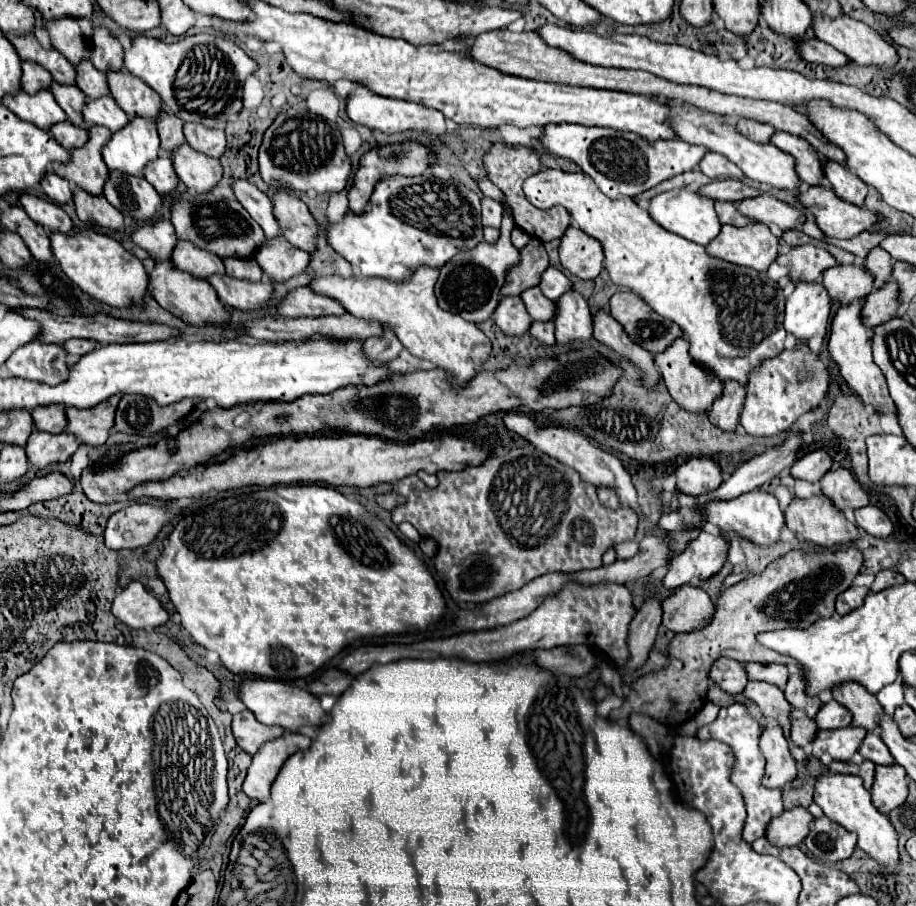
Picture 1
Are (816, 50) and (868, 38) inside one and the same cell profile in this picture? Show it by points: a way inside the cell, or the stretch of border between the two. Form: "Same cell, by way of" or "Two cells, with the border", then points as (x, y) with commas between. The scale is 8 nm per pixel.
Two cells, with the border (817, 38), (830, 44), (839, 52), (843, 52), (845, 56), (848, 56), (848, 59), (852, 60), (852, 63)

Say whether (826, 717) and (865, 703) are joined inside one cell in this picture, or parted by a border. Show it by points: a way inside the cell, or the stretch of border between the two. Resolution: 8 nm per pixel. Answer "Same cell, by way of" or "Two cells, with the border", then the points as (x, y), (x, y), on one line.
Two cells, with the border (834, 699), (837, 702), (839, 702), (839, 704), (842, 704), (845, 708), (849, 709), (849, 712), (851, 712), (852, 714), (852, 725)

